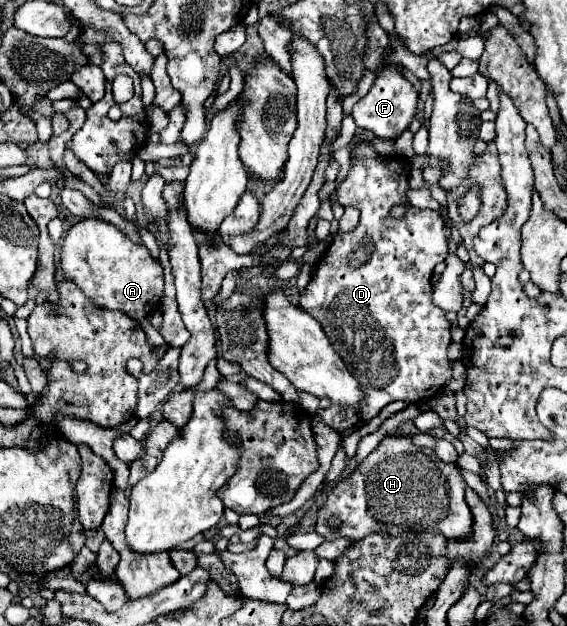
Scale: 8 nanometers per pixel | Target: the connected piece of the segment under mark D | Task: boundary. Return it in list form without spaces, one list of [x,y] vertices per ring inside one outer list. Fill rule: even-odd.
[[[361,144],[355,148],[351,164],[353,166],[349,174],[339,184],[337,192],[341,206],[359,208],[359,224],[353,228],[353,232],[333,238],[317,264],[313,280],[299,300],[299,306],[321,322],[333,348],[347,362],[347,368],[357,376],[365,394],[365,400],[359,406],[331,406],[327,410],[315,412],[313,422],[323,422],[335,432],[347,432],[361,422],[369,422],[383,410],[383,406],[395,400],[405,400],[409,404],[419,400],[417,404],[423,404],[425,400],[437,396],[441,388],[453,378],[453,360],[447,356],[447,348],[451,344],[449,322],[445,312],[441,312],[441,308],[437,308],[431,298],[433,268],[447,256],[443,220],[435,210],[419,210],[409,206],[405,192],[409,188],[411,164],[407,158],[381,158],[371,144]],[[393,204],[407,206],[407,212],[399,220],[391,216]]]

